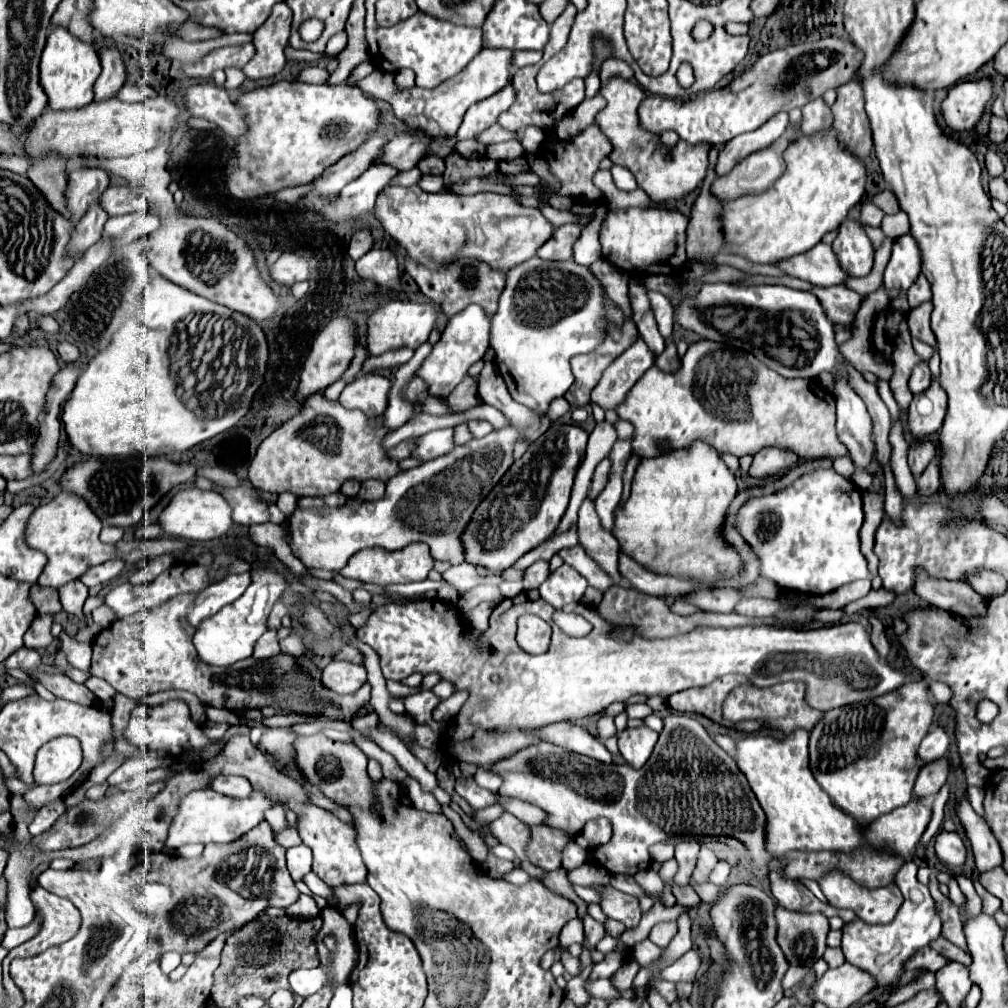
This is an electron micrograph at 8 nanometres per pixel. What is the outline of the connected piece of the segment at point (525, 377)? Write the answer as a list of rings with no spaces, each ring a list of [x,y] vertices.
[[[532,257],[508,271],[504,293],[500,293],[498,309],[492,315],[492,349],[496,351],[496,367],[504,379],[508,379],[510,395],[516,403],[532,409],[534,413],[546,413],[552,399],[562,397],[574,383],[570,371],[570,357],[578,353],[590,353],[598,347],[606,335],[602,285],[592,277],[588,267],[574,261],[544,261]]]

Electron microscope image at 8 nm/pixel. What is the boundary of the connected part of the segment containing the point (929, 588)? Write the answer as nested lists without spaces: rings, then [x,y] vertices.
[[[916,569],[914,593],[930,605],[936,605],[940,609],[946,609],[964,617],[976,617],[986,609],[986,599],[978,595],[968,583],[940,581],[940,579],[928,577],[924,569]]]

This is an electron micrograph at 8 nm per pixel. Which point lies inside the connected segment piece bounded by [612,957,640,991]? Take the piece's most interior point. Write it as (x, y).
(622, 979)

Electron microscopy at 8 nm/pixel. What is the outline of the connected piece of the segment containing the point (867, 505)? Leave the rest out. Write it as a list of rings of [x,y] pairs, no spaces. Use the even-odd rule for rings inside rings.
[[[865,490],[863,496],[863,511],[864,511],[864,525],[860,531],[860,539],[862,539],[862,553],[868,559],[868,569],[872,575],[876,575],[878,569],[878,557],[874,555],[872,547],[874,547],[874,533],[883,520],[883,496],[878,492]]]

